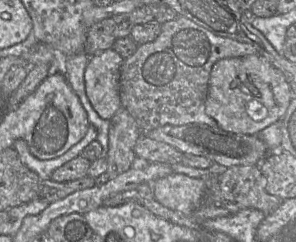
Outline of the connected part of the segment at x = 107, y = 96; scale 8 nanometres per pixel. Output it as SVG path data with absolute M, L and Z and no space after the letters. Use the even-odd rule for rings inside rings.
M113 48L89 57L84 73L86 95L102 119L110 120L121 107L119 79L123 61Z

